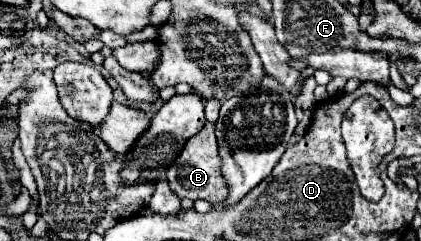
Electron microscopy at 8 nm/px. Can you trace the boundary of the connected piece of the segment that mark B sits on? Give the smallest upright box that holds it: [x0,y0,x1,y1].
[167,124,227,204]

